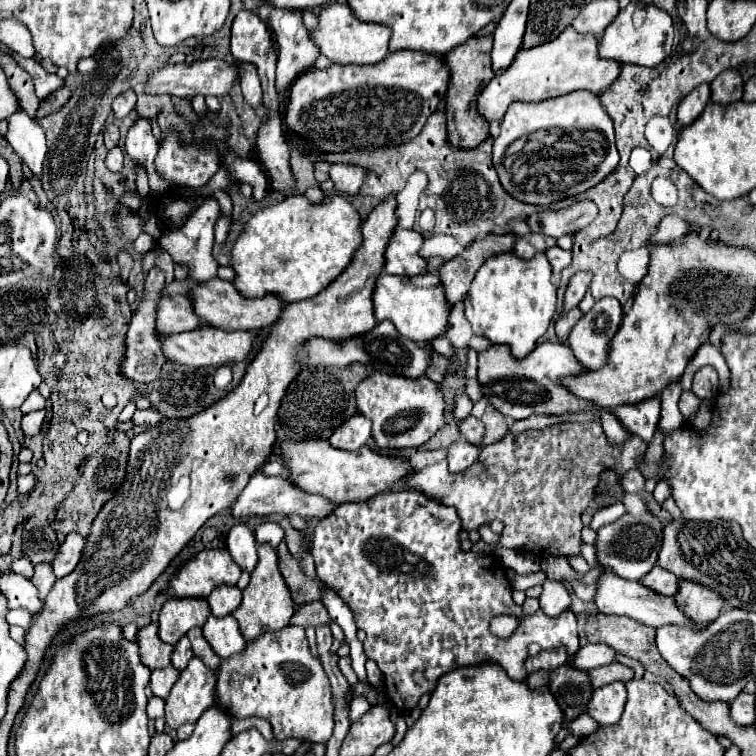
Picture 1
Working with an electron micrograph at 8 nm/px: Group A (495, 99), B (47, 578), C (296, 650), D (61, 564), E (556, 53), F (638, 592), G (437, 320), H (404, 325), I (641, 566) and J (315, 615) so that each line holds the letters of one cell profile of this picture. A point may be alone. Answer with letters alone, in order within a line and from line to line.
A E
B
C
D
F
G H
I
J

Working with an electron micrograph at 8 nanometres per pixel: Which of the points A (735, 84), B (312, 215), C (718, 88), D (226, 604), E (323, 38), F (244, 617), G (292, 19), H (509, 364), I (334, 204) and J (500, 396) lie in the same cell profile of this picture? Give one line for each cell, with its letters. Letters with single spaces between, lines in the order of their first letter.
A C
B I
D
E
F
G
H J

